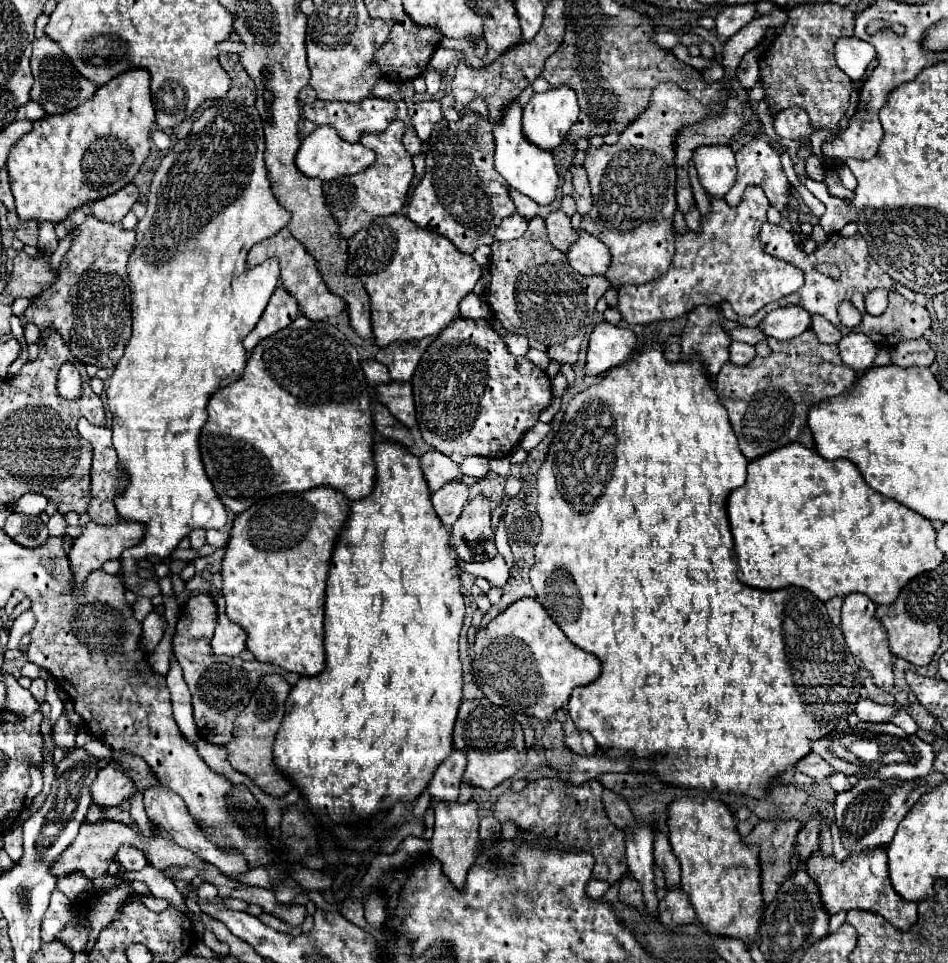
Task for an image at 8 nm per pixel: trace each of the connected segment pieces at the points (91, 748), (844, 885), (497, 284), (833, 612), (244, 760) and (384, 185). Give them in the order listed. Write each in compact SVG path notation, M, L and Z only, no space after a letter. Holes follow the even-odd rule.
M93 739L88 742L83 748L93 757L97 759L110 759L111 758L111 747L99 739Z
M875 847L875 849L863 849L857 855L849 853L845 861L837 861L835 855L825 855L823 851L815 851L807 861L807 871L817 881L823 905L831 915L839 911L851 911L851 909L863 909L871 913L879 913L885 917L891 925L899 929L907 929L917 923L917 903L905 901L899 897L899 893L893 889L889 881L889 865L887 865L887 849Z
M533 217L523 237L505 243L491 243L489 305L495 319L507 331L509 325L513 325L513 331L527 337L531 347L545 351L555 361L573 365L577 361L577 351L587 327L593 323L595 303L611 285L601 275L585 277L573 273L565 263L565 253L549 243L543 219ZM555 265L563 267L557 269Z
M833 597L833 599L829 599L827 603L825 603L825 607L827 607L827 611L829 611L829 617L831 617L831 621L835 623L835 625L839 625L839 621L841 621L841 617L839 617L839 611L841 611L841 597Z
M263 675L263 679L259 679L255 693L249 701L249 705L241 711L241 715L235 719L235 731L233 731L233 739L227 743L229 749L229 763L233 765L233 769L247 773L251 779L255 779L257 785L261 785L267 793L281 797L285 795L293 783L291 779L283 777L283 773L277 769L275 761L273 761L273 737L277 733L277 729L281 727L281 719L285 713L285 699L289 695L291 685L285 681L285 677L281 675Z
M396 120L385 131L381 131L377 135L375 133L363 135L361 143L375 151L375 155L377 155L375 163L361 173L339 177L337 181L323 183L327 207L329 207L331 215L335 217L335 221L339 225L339 232L344 239L352 237L359 229L367 227L373 217L399 213L401 207L405 205L407 191L409 191L409 185L413 181L413 175L415 175L413 157L405 151L402 143L405 127L404 122Z

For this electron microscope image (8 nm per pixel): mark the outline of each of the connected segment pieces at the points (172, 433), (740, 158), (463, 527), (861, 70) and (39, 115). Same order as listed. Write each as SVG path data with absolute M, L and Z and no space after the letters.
M227 101L207 107L193 123L191 133L177 141L161 159L149 185L147 215L135 229L137 241L127 263L133 335L107 385L109 409L113 415L113 447L123 469L129 473L129 485L123 495L117 495L115 505L123 519L147 525L143 541L121 555L125 585L135 595L159 595L159 587L139 587L139 577L135 573L137 559L145 555L169 555L193 527L221 529L227 523L227 511L203 471L197 439L207 421L205 405L211 393L229 385L243 373L247 351L241 341L257 325L279 281L281 267L277 259L247 267L249 249L259 239L283 229L291 219L289 211L273 193L263 153L263 123L255 107Z
M755 137L749 143L745 143L735 153L735 157L737 157L737 179L735 179L735 185L729 189L729 193L725 195L727 205L735 207L737 203L740 203L746 187L749 187L749 185L759 185L765 191L765 195L769 197L769 201L771 201L771 205L775 209L779 209L779 211L785 209L787 203L789 203L789 199L787 199L789 197L789 181L787 181L785 173L781 169L781 153L779 153L779 149L775 149L771 143Z
M477 495L463 507L461 517L451 527L451 541L463 561L487 561L497 555L487 495Z
M857 37L837 39L835 59L837 59L839 69L847 73L851 81L861 81L865 77L867 67L875 59L875 47Z
M29 101L23 107L19 107L17 111L17 119L29 119L29 121L39 121L45 117L43 107L37 101Z

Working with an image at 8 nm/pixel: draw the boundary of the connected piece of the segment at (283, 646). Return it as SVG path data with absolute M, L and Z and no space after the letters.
M315 487L303 493L281 493L251 505L233 521L225 557L221 563L223 597L227 601L227 617L243 625L247 633L247 649L255 659L275 663L285 671L299 675L317 675L325 667L323 649L323 613L325 613L325 579L333 543L347 519L349 499L333 487Z

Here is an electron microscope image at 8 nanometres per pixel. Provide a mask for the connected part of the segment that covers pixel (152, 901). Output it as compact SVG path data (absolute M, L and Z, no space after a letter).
M137 895L137 897L139 897L139 901L145 903L145 907L151 909L151 911L163 911L163 909L169 907L169 901L153 897L153 895Z

